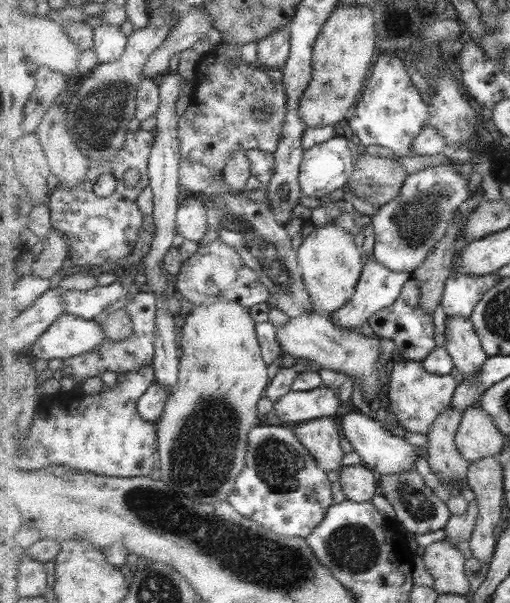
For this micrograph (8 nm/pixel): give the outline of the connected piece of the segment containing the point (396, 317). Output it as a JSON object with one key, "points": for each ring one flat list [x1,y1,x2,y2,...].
{"points":[[412,278,406,283,395,305,381,310,368,322,374,335,394,341,404,360,424,361,436,348,433,316,420,308,420,301,421,290,419,282]]}

